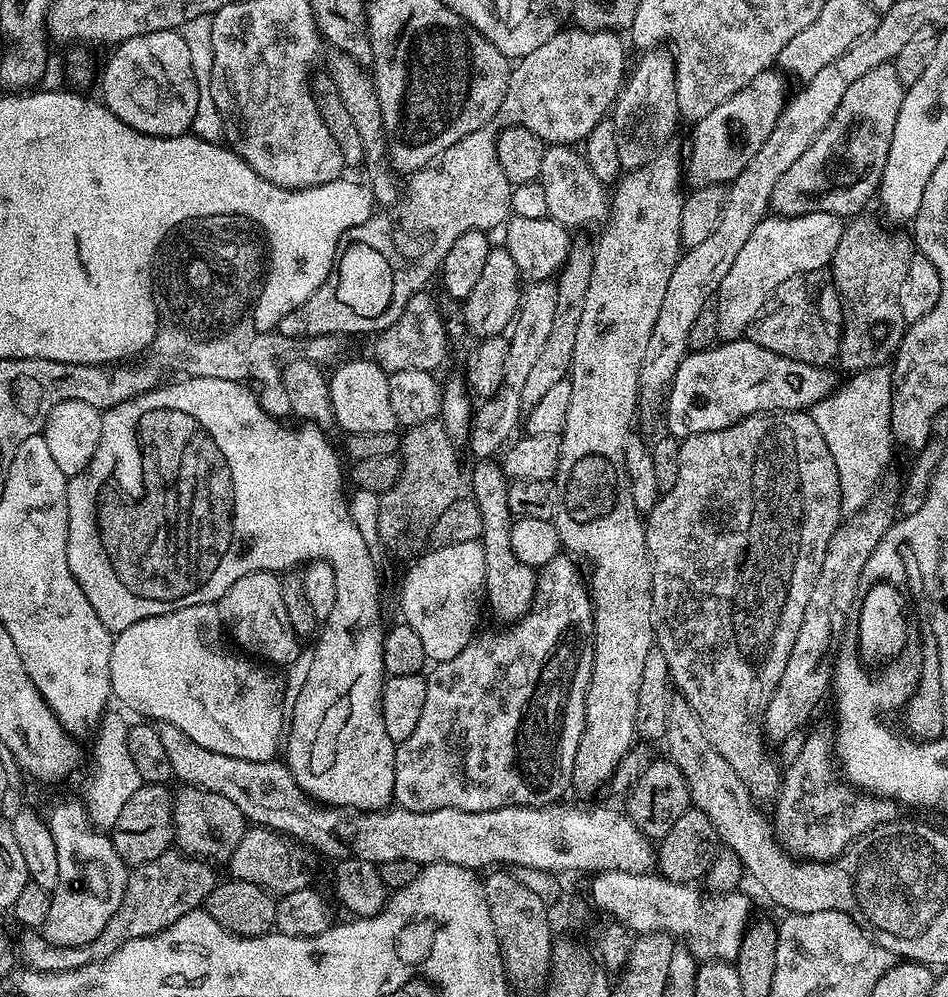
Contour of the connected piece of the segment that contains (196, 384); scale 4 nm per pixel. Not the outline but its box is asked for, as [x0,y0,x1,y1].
[66,378,396,812]

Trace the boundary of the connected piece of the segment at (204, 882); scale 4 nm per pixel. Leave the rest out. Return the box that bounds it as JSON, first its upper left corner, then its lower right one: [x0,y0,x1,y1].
[18,850,218,972]

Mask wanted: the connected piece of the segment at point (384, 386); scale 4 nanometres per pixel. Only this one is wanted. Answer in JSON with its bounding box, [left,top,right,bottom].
[328,359,397,434]

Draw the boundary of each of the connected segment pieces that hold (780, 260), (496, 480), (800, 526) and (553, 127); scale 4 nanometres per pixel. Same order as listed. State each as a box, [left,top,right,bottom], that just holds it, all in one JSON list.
[[714,212,845,342],[471,458,537,626],[644,411,842,802],[278,26,621,341]]

